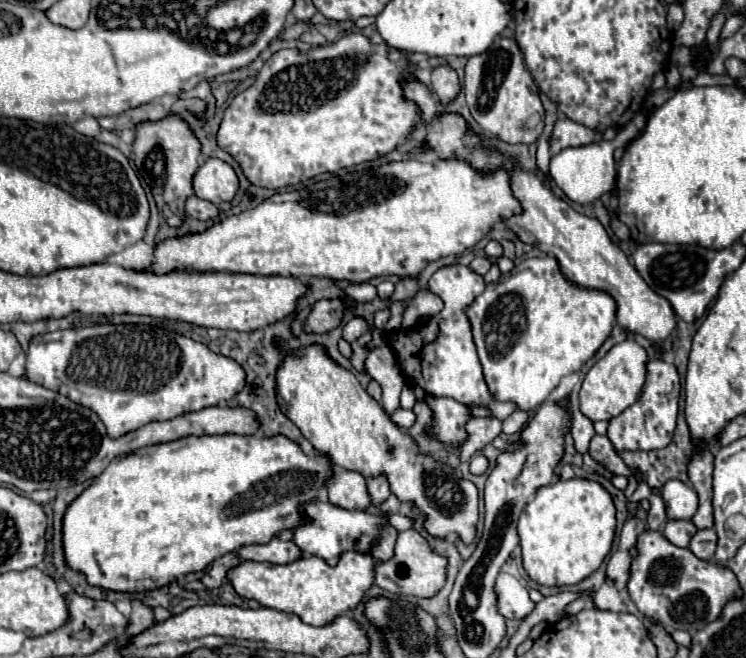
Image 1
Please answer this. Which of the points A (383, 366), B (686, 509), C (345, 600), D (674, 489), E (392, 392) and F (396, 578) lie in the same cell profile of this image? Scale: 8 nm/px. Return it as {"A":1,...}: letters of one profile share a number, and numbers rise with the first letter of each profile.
{"A":1,"B":2,"C":3,"D":2,"E":1,"F":4}

